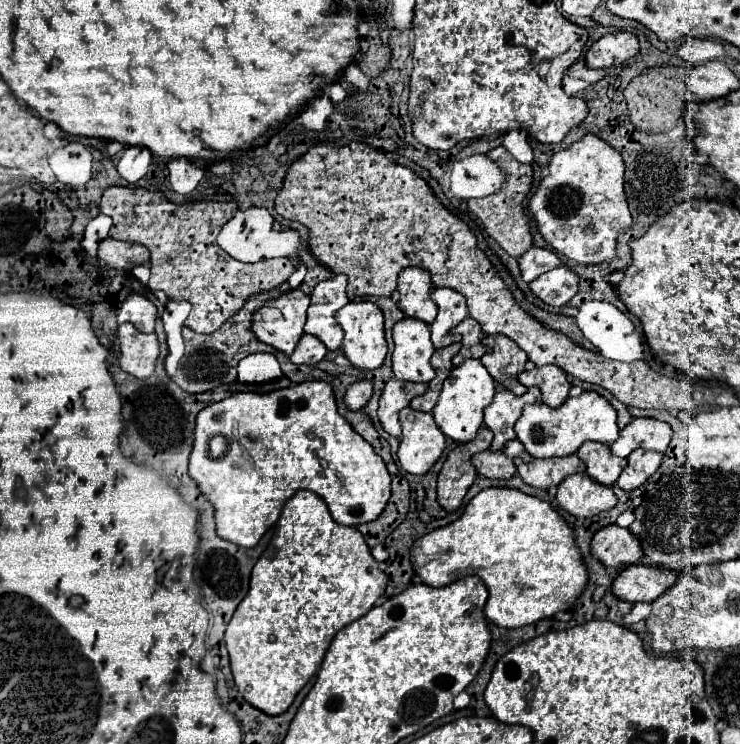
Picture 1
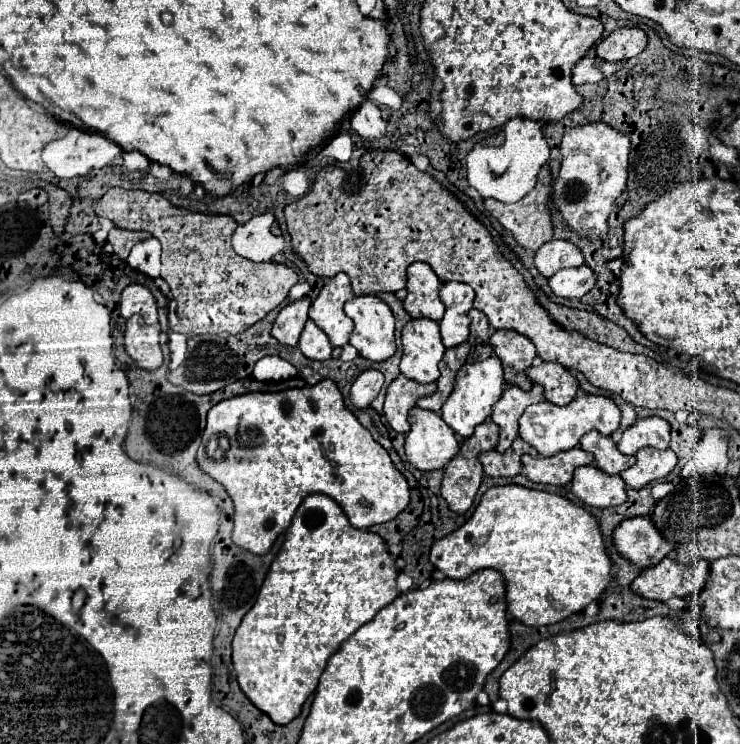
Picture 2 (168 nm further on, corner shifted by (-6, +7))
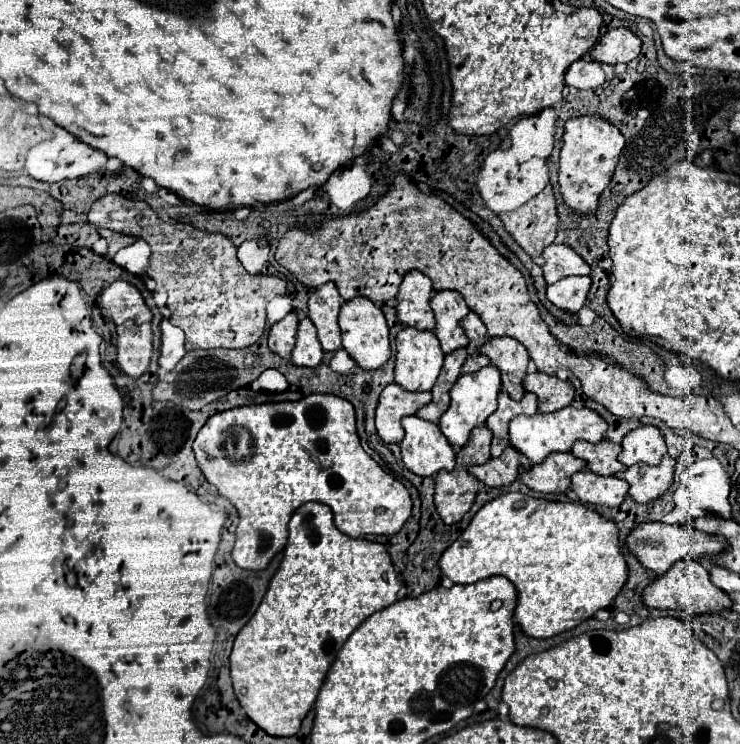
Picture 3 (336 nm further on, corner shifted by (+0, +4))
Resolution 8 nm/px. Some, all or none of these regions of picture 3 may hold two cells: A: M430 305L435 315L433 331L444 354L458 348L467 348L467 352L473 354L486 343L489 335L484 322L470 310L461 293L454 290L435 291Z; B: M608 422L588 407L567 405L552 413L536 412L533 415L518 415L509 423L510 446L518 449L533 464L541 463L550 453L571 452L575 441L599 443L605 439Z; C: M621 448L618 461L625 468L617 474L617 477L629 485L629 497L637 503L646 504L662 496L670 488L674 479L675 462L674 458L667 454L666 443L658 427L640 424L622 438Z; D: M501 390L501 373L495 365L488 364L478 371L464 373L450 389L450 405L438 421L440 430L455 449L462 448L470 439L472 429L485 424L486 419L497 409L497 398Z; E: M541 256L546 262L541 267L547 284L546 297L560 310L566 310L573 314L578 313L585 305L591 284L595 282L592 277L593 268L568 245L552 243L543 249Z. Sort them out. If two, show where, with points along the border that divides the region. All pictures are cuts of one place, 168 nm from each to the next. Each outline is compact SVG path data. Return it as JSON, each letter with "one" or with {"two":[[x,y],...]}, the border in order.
{"A":{"two":[[471,310],[459,321],[468,340],[467,347]]},"B":"one","C":{"two":[[666,454],[656,464],[647,464],[641,461],[625,468]]},"D":"one","E":{"two":[[591,276],[587,274],[563,276],[547,285]]}}

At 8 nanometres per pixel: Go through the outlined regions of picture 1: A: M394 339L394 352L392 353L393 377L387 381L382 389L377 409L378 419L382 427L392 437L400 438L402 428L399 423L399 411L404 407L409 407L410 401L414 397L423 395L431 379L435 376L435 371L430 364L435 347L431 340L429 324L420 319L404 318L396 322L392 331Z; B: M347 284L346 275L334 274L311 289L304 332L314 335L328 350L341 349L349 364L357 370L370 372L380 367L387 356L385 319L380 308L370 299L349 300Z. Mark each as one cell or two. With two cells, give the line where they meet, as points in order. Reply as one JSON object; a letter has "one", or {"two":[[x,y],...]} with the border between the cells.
{"A":{"two":[[393,377],[410,381],[426,383]]},"B":{"two":[[349,302],[344,304],[334,315],[335,321],[343,332],[341,348]]}}

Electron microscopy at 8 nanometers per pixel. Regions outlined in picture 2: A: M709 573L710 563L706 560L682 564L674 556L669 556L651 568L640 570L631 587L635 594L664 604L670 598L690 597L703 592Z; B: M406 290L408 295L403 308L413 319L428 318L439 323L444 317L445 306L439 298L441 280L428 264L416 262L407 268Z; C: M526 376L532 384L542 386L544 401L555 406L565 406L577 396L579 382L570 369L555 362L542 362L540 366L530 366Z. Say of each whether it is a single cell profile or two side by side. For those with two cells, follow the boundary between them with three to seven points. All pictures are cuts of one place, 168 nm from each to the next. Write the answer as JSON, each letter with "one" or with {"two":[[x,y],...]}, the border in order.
{"A":"one","B":"one","C":"one"}

